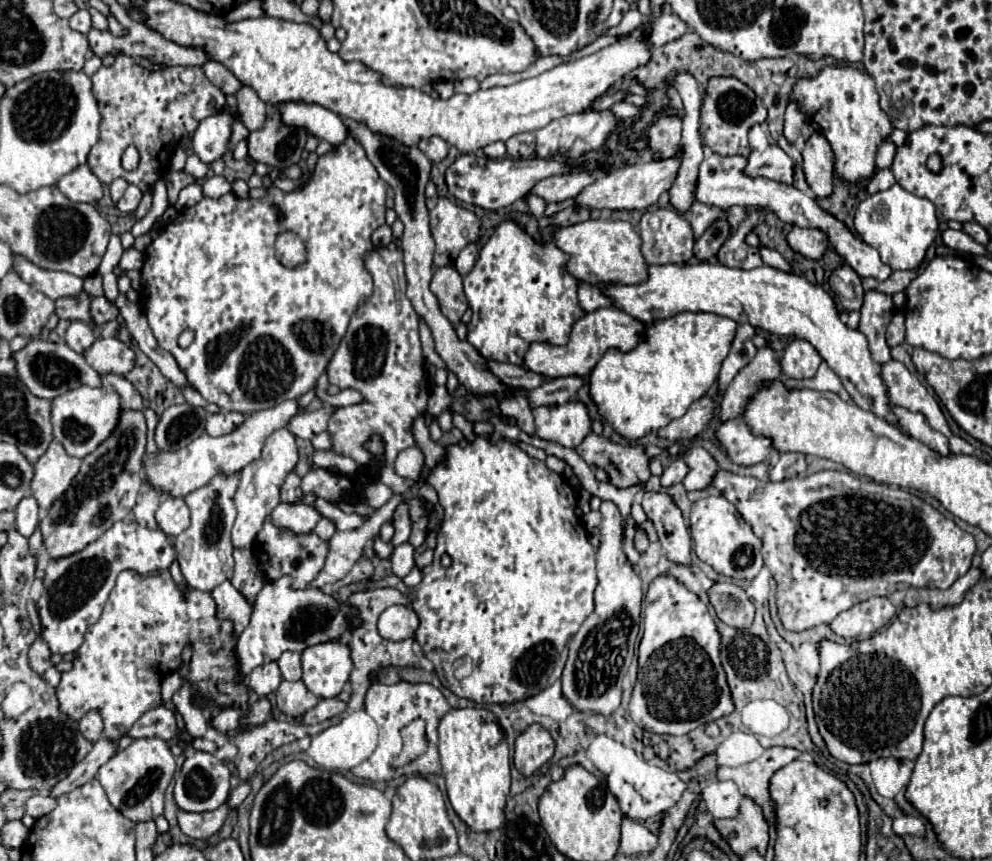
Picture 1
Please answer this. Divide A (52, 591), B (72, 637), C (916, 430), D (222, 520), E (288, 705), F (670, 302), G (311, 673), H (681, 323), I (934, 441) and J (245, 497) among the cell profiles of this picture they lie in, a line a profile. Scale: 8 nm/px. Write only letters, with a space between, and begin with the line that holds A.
A B
C I
D
E
F
G
H
J

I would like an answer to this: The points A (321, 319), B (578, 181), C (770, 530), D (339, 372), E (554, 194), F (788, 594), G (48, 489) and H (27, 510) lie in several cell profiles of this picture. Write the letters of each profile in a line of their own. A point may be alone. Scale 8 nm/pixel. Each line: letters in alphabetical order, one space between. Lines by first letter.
A
B E
C F
D
G
H

